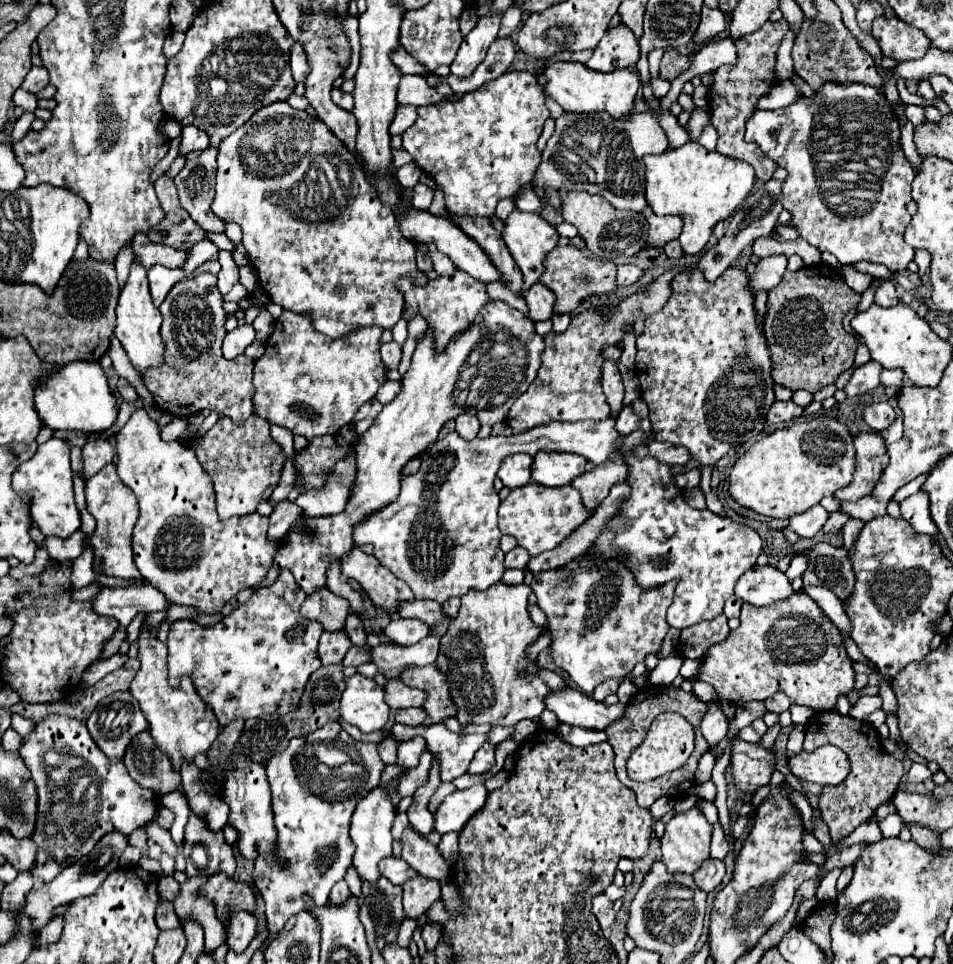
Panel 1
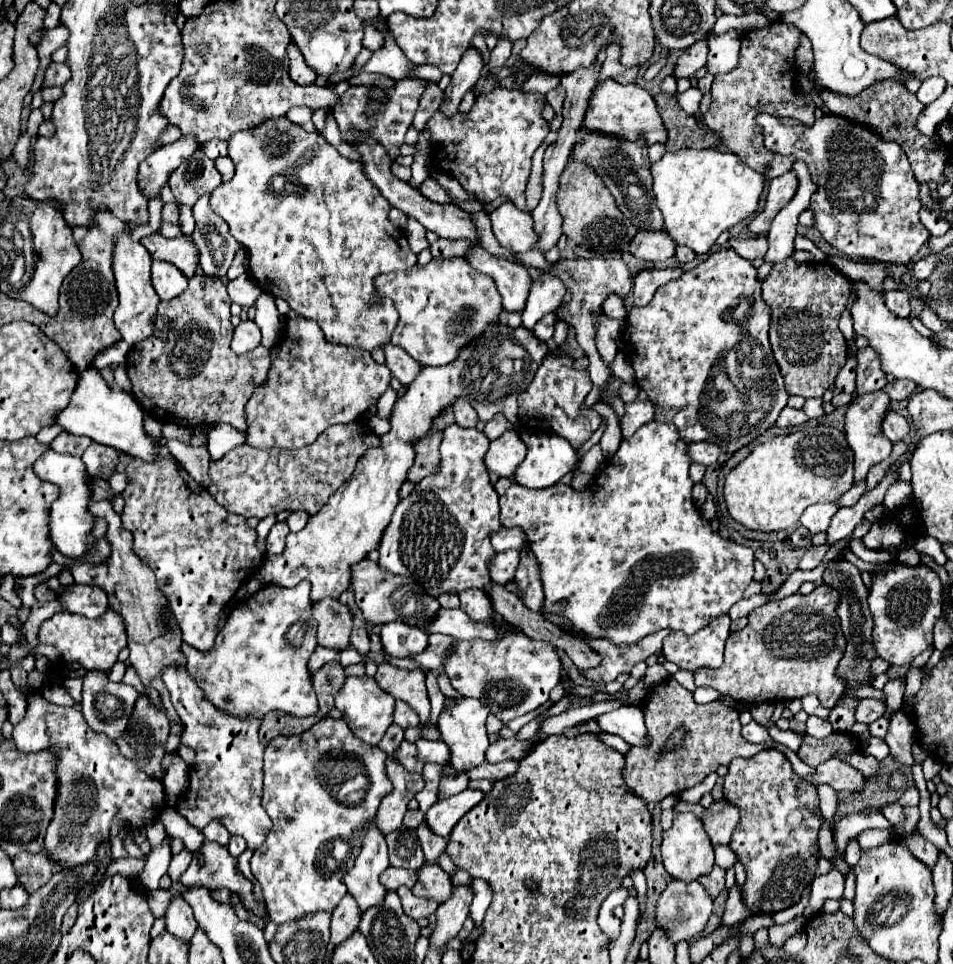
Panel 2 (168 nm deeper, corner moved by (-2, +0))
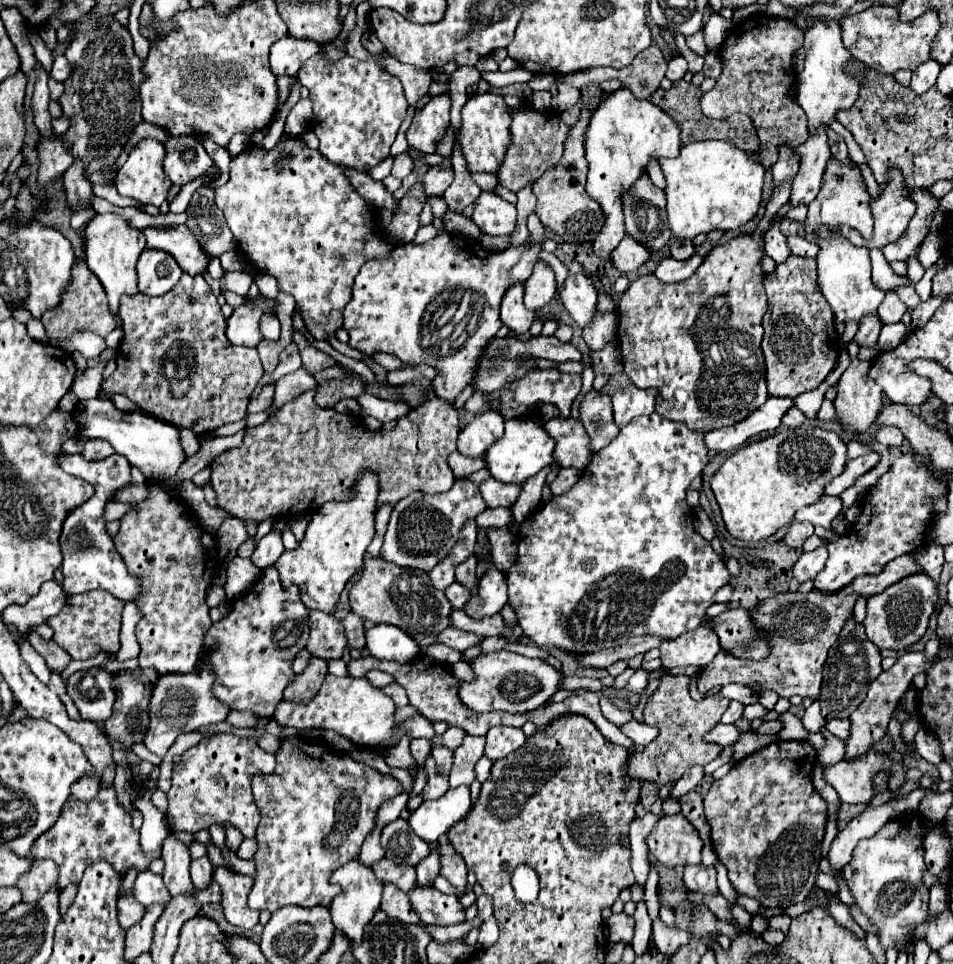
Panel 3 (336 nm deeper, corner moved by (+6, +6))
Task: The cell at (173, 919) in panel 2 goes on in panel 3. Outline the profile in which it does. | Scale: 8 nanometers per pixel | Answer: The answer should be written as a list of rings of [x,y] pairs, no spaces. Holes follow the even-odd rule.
[[[147,869],[138,873],[133,885],[133,895],[143,905],[151,903],[169,903],[171,895],[165,887],[162,875]]]

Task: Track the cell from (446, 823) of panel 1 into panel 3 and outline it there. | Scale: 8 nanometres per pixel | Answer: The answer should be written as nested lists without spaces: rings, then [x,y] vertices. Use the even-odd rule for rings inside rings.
[[[455,787],[435,801],[423,801],[407,823],[413,829],[413,833],[417,833],[417,837],[433,845],[439,841],[441,835],[445,835],[451,829],[451,825],[465,819],[469,809],[469,787]]]

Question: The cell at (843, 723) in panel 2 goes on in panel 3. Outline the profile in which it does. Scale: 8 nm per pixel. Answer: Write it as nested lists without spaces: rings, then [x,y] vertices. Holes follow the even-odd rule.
[[[849,619],[837,643],[833,645],[833,649],[829,649],[829,657],[823,665],[823,685],[819,693],[819,703],[821,703],[821,713],[825,721],[849,719],[849,715],[863,703],[869,691],[869,685],[883,671],[881,659],[883,657],[879,649],[867,639],[863,625],[857,625],[855,619]]]

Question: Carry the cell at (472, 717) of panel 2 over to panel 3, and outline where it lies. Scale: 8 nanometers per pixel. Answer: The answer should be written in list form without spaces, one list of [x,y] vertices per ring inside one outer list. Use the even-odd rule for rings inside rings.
[[[465,735],[463,745],[455,749],[455,763],[451,769],[451,787],[471,785],[475,781],[475,763],[483,757],[485,737]]]

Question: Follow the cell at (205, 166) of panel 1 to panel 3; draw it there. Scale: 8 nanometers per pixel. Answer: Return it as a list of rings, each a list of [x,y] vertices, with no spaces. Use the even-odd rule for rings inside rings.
[[[169,137],[165,141],[163,169],[175,185],[185,185],[213,165],[197,137]]]

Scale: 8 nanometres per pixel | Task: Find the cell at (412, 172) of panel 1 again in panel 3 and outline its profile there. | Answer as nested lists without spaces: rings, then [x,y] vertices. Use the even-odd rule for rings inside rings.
[[[387,157],[385,161],[381,161],[381,165],[377,165],[375,169],[371,169],[369,175],[371,175],[373,181],[383,181],[391,173],[391,167],[393,167],[393,159]]]

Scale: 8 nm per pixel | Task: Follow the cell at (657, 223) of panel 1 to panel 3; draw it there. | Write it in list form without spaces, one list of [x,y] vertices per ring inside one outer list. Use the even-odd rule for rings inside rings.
[[[629,235],[623,237],[623,241],[617,245],[617,249],[611,253],[611,261],[613,265],[623,273],[623,275],[629,275],[629,273],[635,273],[641,265],[645,265],[649,261],[649,251],[639,245],[635,239],[631,239]]]

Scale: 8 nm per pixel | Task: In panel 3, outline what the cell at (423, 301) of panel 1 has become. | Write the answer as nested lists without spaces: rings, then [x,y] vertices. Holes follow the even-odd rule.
[[[451,233],[437,235],[425,243],[405,243],[393,247],[385,261],[369,259],[355,277],[353,297],[343,311],[343,329],[349,333],[349,345],[365,357],[375,353],[391,353],[407,363],[427,363],[437,371],[433,381],[437,397],[455,401],[455,397],[473,383],[473,369],[485,351],[485,345],[501,329],[499,307],[505,291],[515,283],[525,283],[537,263],[541,245],[509,247],[505,251],[487,251],[477,241],[455,237]]]

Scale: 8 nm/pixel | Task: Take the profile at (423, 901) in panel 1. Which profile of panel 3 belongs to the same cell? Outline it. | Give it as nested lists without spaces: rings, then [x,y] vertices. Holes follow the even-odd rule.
[[[385,885],[383,889],[383,901],[381,901],[381,909],[397,919],[397,921],[403,921],[403,923],[419,923],[419,917],[417,913],[413,913],[413,907],[411,907],[411,901],[407,897],[407,893],[403,893],[401,889],[397,889],[395,885]]]

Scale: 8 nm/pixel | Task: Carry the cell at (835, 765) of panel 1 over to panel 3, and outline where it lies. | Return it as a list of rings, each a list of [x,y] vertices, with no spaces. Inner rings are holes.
[[[869,749],[855,761],[839,761],[823,771],[827,783],[837,791],[843,803],[871,803],[875,797],[875,773],[891,773],[893,759],[885,753]]]

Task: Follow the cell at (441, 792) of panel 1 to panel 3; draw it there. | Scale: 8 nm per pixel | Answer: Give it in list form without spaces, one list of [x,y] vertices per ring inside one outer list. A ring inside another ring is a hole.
[[[433,745],[431,755],[437,761],[437,769],[441,769],[441,773],[451,771],[451,765],[453,765],[453,751],[451,749],[445,749],[443,745]]]

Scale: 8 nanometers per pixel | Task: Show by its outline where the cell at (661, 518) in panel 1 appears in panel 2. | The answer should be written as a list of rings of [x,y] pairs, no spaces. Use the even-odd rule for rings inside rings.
[[[649,421],[641,429],[637,429],[633,437],[623,439],[619,451],[611,459],[607,459],[607,467],[605,467],[605,473],[601,475],[601,483],[595,481],[593,487],[589,487],[585,491],[577,491],[571,485],[563,485],[563,483],[557,483],[557,485],[545,487],[545,489],[527,489],[527,487],[521,487],[519,483],[513,483],[507,489],[507,493],[499,499],[499,503],[501,503],[501,525],[507,529],[511,529],[511,527],[523,529],[527,535],[529,547],[541,565],[541,581],[543,581],[543,593],[545,593],[545,603],[543,603],[541,613],[565,615],[571,621],[569,631],[575,635],[587,633],[589,637],[607,637],[619,645],[619,643],[633,643],[633,641],[637,641],[637,639],[641,639],[653,631],[665,629],[665,627],[681,629],[687,635],[691,635],[693,631],[705,627],[705,623],[709,623],[711,619],[725,615],[731,609],[731,605],[743,597],[743,591],[753,581],[753,575],[755,575],[753,549],[721,537],[717,531],[711,529],[711,521],[707,521],[701,515],[701,511],[695,507],[695,503],[691,499],[693,481],[689,477],[691,459],[685,453],[685,445],[687,443],[679,437],[679,433],[673,425]],[[561,599],[567,599],[565,609],[557,607],[557,601],[561,601]]]

